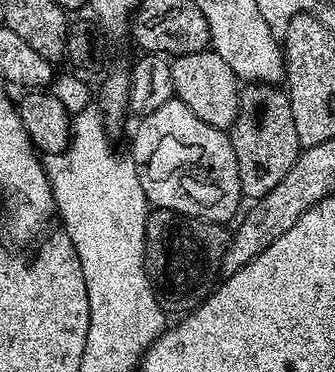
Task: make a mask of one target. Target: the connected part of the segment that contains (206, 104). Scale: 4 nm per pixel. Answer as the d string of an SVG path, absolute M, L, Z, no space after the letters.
M205 48L174 58L171 61L171 78L175 88L174 96L181 103L185 103L185 107L189 107L189 111L193 111L193 115L197 115L201 123L209 123L209 127L224 131L230 130L239 114L241 82L235 76L233 67L229 67L229 63L221 59L221 55Z

